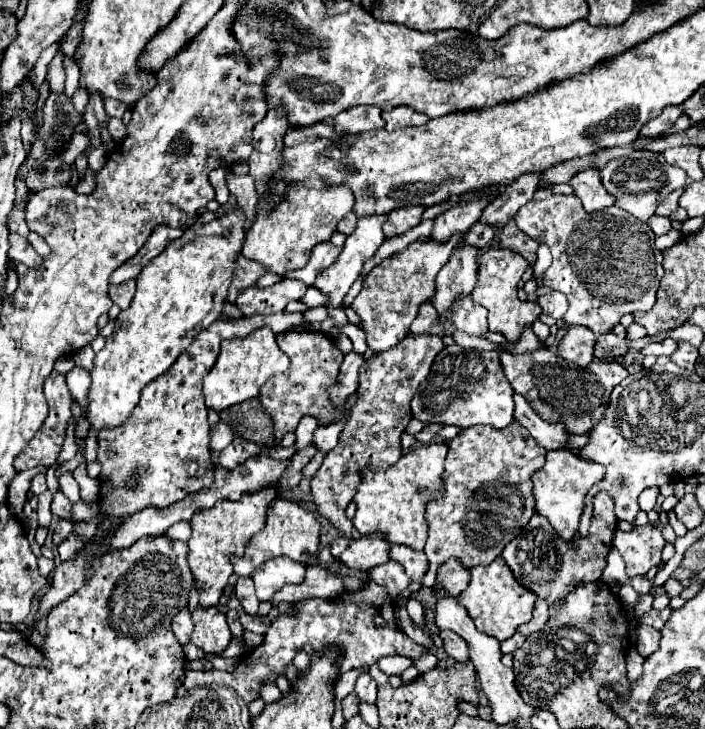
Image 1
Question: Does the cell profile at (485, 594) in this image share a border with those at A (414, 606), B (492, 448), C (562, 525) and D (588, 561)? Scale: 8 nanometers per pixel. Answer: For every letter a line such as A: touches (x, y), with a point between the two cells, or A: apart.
A: apart
B: touches (483, 564)
C: apart
D: touches (516, 579)

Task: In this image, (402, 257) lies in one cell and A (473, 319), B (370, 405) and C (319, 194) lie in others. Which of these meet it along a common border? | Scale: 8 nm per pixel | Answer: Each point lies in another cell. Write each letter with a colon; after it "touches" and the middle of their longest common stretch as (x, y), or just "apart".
A: apart
B: touches (394, 345)
C: apart

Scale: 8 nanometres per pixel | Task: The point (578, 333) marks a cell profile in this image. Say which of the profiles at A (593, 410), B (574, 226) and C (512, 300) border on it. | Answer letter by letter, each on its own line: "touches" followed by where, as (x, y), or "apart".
A: touches (567, 362)
B: touches (585, 327)
C: apart

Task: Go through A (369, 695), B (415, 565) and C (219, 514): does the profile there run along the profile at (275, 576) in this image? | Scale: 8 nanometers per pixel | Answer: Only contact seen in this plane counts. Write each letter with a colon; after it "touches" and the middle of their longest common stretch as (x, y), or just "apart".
A: apart
B: apart
C: apart

